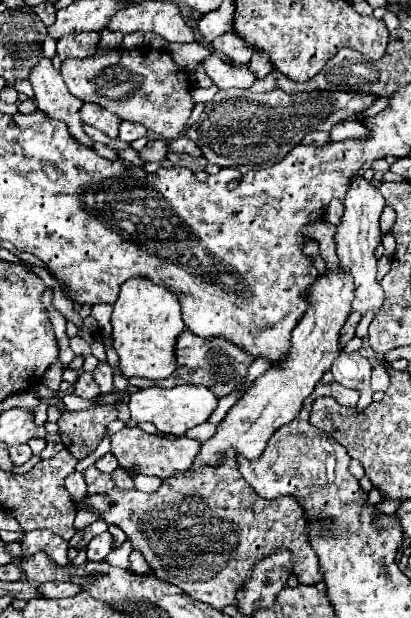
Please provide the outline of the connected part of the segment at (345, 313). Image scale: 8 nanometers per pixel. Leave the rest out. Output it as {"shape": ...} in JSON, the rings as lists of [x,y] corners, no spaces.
{"shape":[[[341,269],[337,273],[329,271],[325,277],[319,277],[315,285],[309,289],[309,309],[305,311],[303,319],[297,323],[291,335],[291,349],[287,355],[275,363],[267,373],[259,375],[255,383],[245,391],[245,395],[227,411],[225,419],[217,425],[217,433],[201,443],[201,451],[197,453],[189,473],[195,473],[203,467],[219,467],[223,457],[229,449],[235,449],[237,455],[245,457],[247,461],[255,461],[267,447],[269,437],[285,423],[291,423],[305,397],[309,397],[323,377],[325,371],[331,369],[333,361],[339,357],[339,331],[345,325],[351,313],[351,297],[353,285],[351,277]]]}

